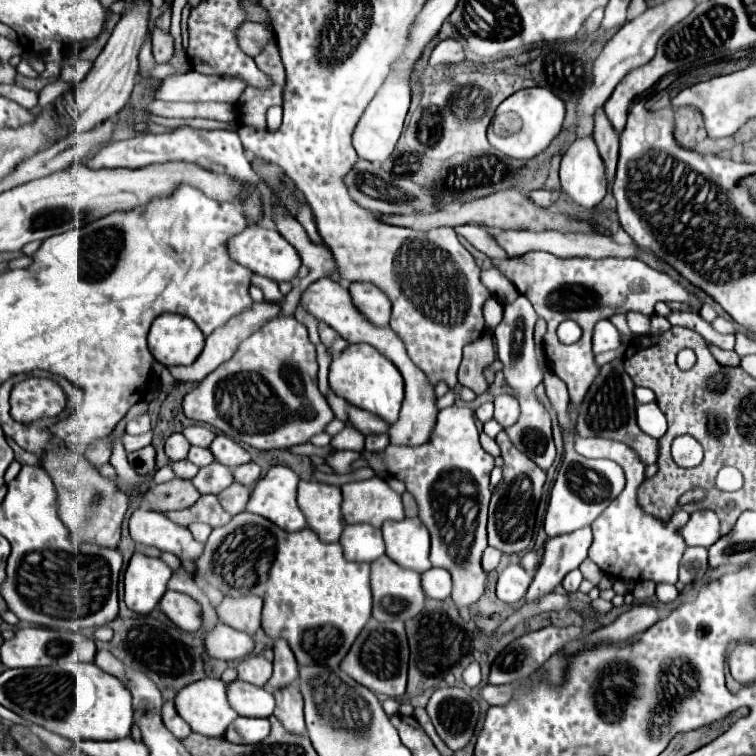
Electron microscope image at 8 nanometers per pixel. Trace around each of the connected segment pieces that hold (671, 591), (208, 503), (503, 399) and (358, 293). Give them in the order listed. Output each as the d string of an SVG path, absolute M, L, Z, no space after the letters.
M660 583L660 585L656 585L656 597L658 597L658 601L662 601L662 603L670 603L670 601L674 601L674 599L678 597L678 591L676 591L674 585Z
M202 495L192 507L180 509L180 511L170 511L170 513L166 513L166 517L182 527L188 527L190 523L206 523L212 529L222 527L232 519L220 507L220 501L216 495Z
M500 395L494 399L494 419L502 425L502 429L514 425L520 415L520 405L514 397L510 395Z
M350 283L348 291L352 295L354 307L376 327L388 327L390 303L388 297L370 283Z

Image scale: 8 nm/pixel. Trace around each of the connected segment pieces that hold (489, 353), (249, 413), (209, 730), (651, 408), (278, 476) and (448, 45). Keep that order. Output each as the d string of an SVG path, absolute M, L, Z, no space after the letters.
M484 333L476 343L464 347L462 365L458 369L458 383L470 387L476 395L488 391L488 381L484 379L484 369L496 359L494 339L490 333Z
M278 315L276 319L268 321L260 331L244 339L230 361L222 363L216 371L206 375L202 383L198 383L198 387L184 397L184 415L188 419L208 423L224 435L228 435L230 439L256 449L268 451L300 445L306 443L312 435L322 433L324 427L334 419L328 401L318 391L316 373L316 349L308 339L308 329L294 317Z
M200 679L186 685L174 697L176 711L192 727L206 737L224 735L228 723L236 719L236 711L228 707L226 683L220 679Z
M638 403L636 419L638 419L638 427L654 439L660 439L666 433L666 417L656 403L646 403L646 405Z
M272 467L252 489L246 511L262 515L284 531L300 531L306 519L296 503L298 475L288 467Z
M444 39L440 41L432 55L430 55L430 65L438 65L438 63L462 63L466 59L464 47L460 39Z

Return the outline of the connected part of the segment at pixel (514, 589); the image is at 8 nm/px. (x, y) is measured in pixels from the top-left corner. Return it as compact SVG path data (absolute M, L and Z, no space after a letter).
M512 563L500 573L498 585L496 585L496 595L504 603L516 603L526 595L530 581L532 581L532 577L518 563Z

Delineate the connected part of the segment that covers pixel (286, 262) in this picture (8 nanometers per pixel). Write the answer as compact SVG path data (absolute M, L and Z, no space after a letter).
M248 225L244 231L234 235L228 241L228 255L236 263L248 267L256 275L264 275L274 281L292 281L300 269L300 257L296 249L272 227L260 227L260 225Z

